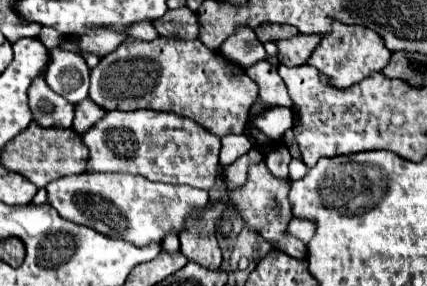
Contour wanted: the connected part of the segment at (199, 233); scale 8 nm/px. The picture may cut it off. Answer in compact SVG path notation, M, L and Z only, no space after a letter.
M218 201L218 203L210 203L208 211L204 219L200 219L198 223L188 223L188 229L182 231L180 235L170 233L164 241L162 241L162 251L164 253L178 253L182 251L182 255L192 261L198 263L200 267L204 265L206 269L218 269L222 265L222 251L218 247L218 239L216 239L216 231L212 231L214 221L224 213L226 203Z

